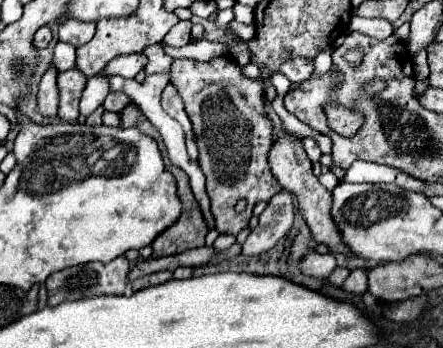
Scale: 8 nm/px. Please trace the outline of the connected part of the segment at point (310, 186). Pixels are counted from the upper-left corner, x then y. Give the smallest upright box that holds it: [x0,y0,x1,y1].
[269,131,349,253]

